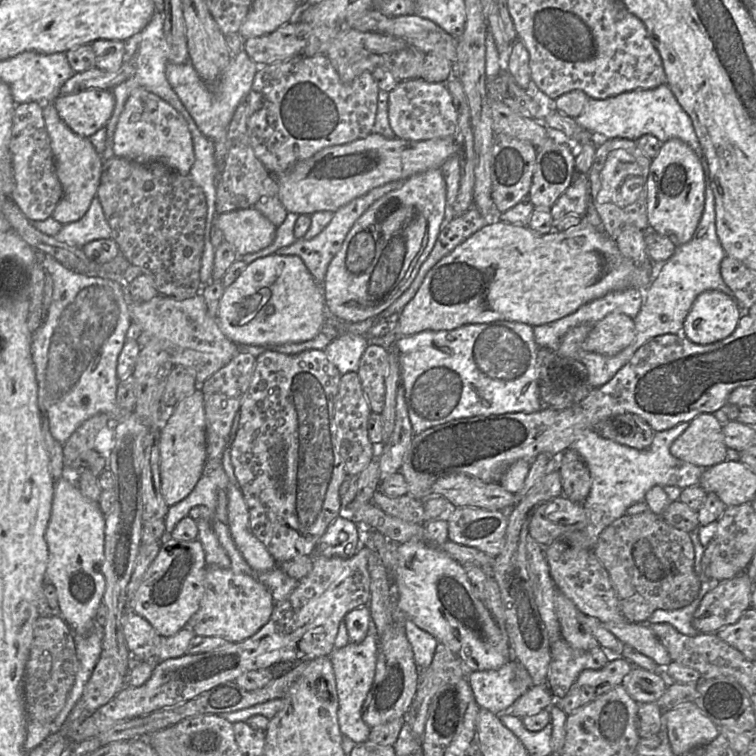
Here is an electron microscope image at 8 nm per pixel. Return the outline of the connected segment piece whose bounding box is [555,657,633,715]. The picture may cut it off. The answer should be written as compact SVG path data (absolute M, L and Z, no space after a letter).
M612 657L606 666L599 670L582 671L568 693L556 699L555 704L570 715L598 696L623 684L632 669L633 665L626 659Z

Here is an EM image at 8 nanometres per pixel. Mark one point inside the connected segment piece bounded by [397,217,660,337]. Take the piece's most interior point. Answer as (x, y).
(503, 272)

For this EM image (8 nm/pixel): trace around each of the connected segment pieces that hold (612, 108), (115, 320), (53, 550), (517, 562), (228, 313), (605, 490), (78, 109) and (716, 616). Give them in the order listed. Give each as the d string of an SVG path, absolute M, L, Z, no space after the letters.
M662 84L649 90L635 90L621 93L604 100L591 98L585 104L581 115L575 118L575 121L582 129L590 131L594 135L598 135L597 145L602 144L608 139L615 138L628 139L636 142L641 136L650 134L656 137L661 143L665 143L673 138L680 139L693 150L699 159L702 157L701 146L695 133L691 118L681 107L667 84Z
M39 253L39 261L53 280L53 295L46 318L34 333L31 354L38 384L38 406L48 423L52 437L61 444L73 435L77 428L90 417L105 413L115 415L116 394L119 379L117 361L127 339L127 330L132 323L129 308L129 292L113 280L75 273L50 255Z
M61 477L55 482L51 516L45 533L48 561L44 585L55 586L59 615L73 633L87 634L95 625L95 616L106 589L102 572L105 559L105 515L99 504L86 498L72 480Z
M558 470L544 475L508 513L506 539L503 550L494 558L491 577L498 584L504 612L504 630L507 634L513 659L527 672L531 685L547 684L551 662L551 642L546 626L535 602L527 566L528 525L534 511L544 502L562 495L561 476Z
M272 254L249 264L237 279L224 289L216 320L222 333L238 346L264 346L311 340L321 332L324 317L323 287L314 280L301 258L295 255Z
M680 423L668 430L654 432L651 445L638 450L602 437L595 430L585 431L571 445L586 461L591 489L582 503L589 519L583 529L592 538L592 550L601 532L637 502L645 501L645 495L653 486L676 486L681 489L699 485L702 473L707 469L674 457L670 452L672 443L688 428Z
M89 89L60 95L52 104L63 122L76 134L89 138L110 120L115 97L112 90Z
M744 571L733 578L715 582L694 613L692 624L701 634L714 634L735 624L751 607L754 581Z

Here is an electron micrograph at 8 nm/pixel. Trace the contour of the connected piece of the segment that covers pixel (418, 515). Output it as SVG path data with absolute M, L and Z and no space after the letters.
M380 490L375 491L372 502L384 513L413 524L425 524L424 502L404 495L398 498L390 498Z

